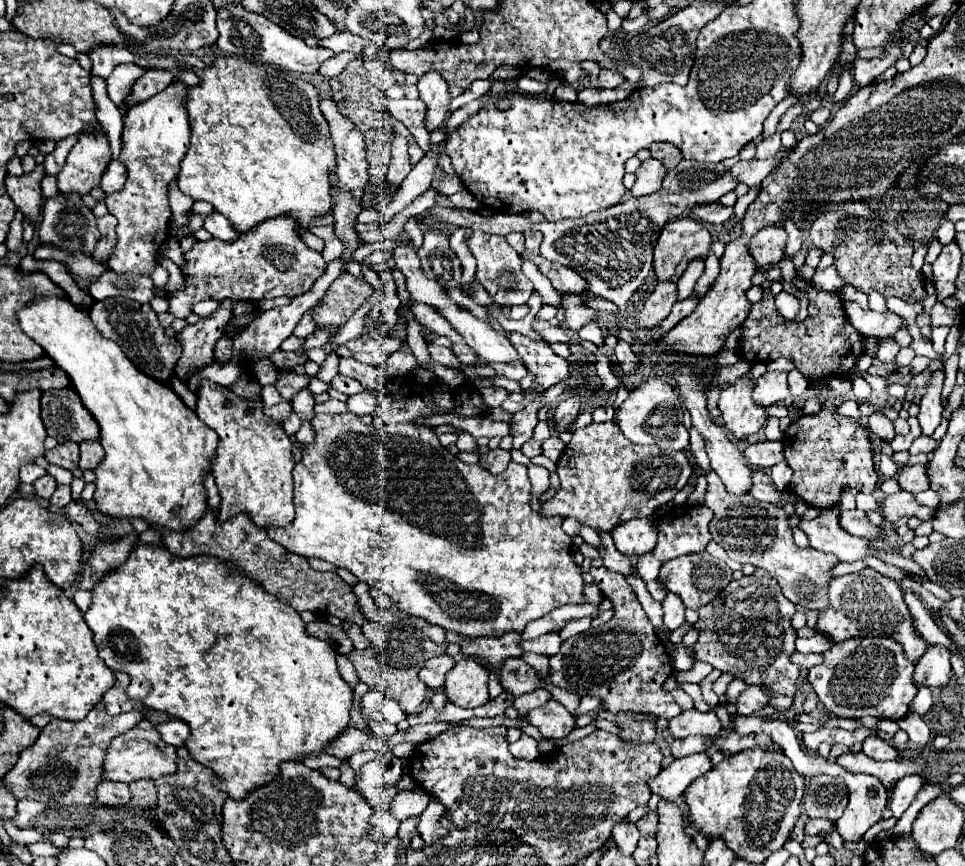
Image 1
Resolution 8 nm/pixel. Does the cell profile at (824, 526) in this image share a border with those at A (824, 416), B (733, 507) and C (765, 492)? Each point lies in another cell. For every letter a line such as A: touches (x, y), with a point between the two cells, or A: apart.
A: touches (829, 507)
B: touches (826, 552)
C: apart

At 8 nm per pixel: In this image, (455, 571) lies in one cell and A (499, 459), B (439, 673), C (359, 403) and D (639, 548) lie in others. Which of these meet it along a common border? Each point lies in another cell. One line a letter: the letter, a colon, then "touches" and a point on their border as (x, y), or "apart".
A: touches (493, 473)
B: apart
C: touches (376, 403)
D: apart

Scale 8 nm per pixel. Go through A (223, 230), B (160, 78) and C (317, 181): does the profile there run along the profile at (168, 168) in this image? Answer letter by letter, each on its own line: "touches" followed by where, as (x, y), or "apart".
A: apart
B: touches (153, 95)
C: touches (190, 132)

